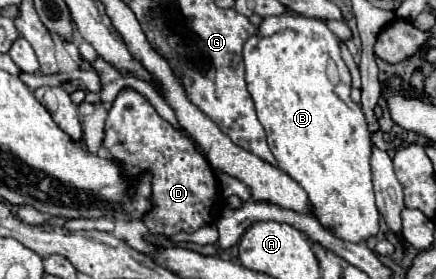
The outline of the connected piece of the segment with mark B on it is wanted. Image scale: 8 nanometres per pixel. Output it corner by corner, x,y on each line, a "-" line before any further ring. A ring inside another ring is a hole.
266,16
258,32
244,44
246,86
254,100
258,120
266,130
270,152
278,168
294,178
308,194
314,216
322,226
330,228
338,238
348,242
362,242
378,234
380,214
374,204
372,172
370,172
370,134
360,110
350,98
350,70
344,64
338,48
338,38
320,20
306,16

